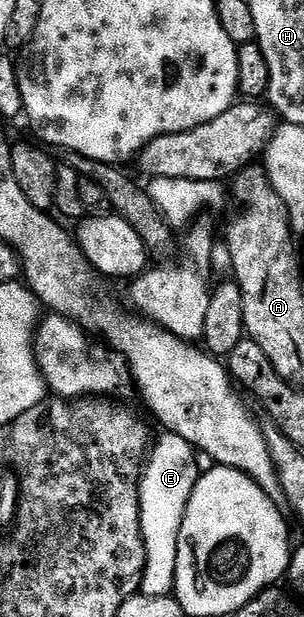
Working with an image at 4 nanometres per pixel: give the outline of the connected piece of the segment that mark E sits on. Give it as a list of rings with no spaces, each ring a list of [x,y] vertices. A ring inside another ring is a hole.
[[[163,434],[154,441],[149,455],[141,468],[139,477],[139,513],[141,514],[141,530],[145,542],[145,570],[143,571],[142,595],[169,596],[175,591],[175,567],[177,566],[177,542],[181,534],[181,522],[185,518],[185,510],[189,498],[193,494],[196,482],[199,481],[201,469],[196,448],[185,438],[177,434]]]

